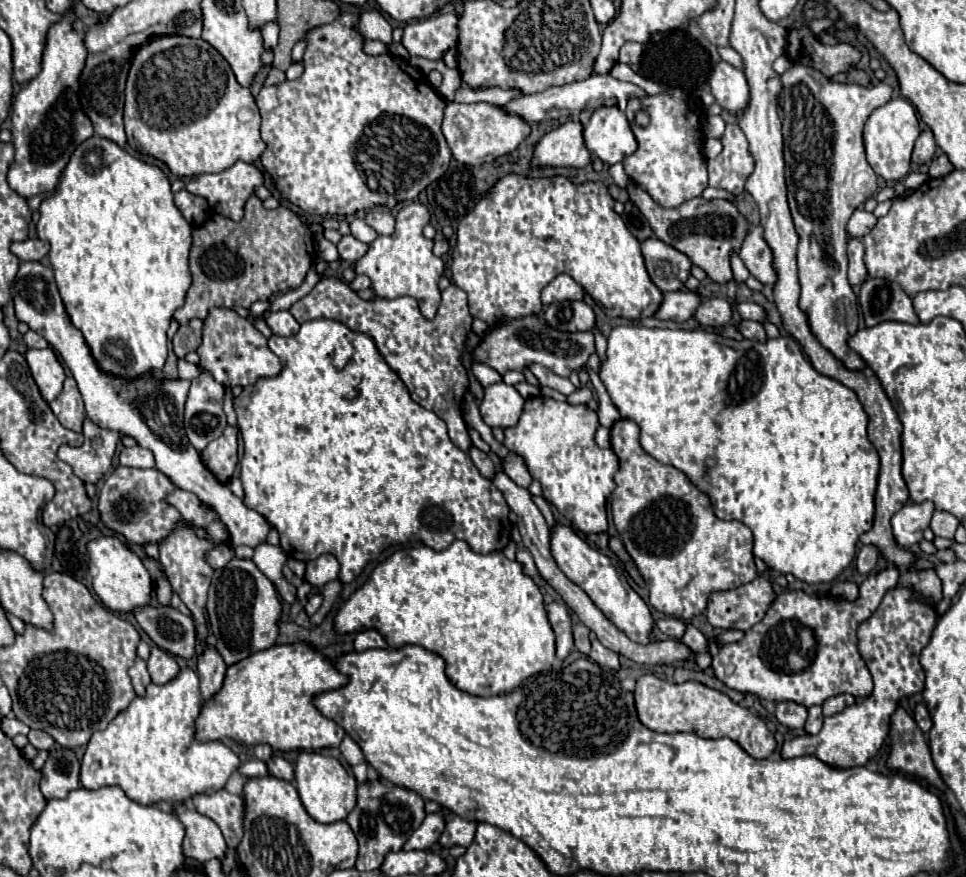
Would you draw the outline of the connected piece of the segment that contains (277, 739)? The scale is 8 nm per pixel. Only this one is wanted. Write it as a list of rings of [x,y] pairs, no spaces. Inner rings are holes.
[[[308,643],[274,645],[246,657],[242,663],[228,667],[222,691],[210,699],[210,707],[202,707],[196,719],[196,739],[232,739],[254,747],[266,743],[276,751],[338,747],[346,731],[332,719],[324,717],[312,699],[324,691],[340,689],[348,683],[336,665]]]

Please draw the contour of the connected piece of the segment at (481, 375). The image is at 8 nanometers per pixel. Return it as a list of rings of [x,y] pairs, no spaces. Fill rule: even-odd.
[[[476,363],[476,365],[472,365],[470,371],[472,371],[472,375],[480,381],[482,387],[488,387],[490,383],[498,383],[498,381],[502,379],[492,367],[486,367],[486,365],[478,365],[478,363]]]

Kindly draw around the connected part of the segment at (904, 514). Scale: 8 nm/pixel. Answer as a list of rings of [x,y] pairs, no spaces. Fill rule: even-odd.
[[[930,501],[924,503],[908,503],[892,517],[892,533],[894,541],[900,547],[910,547],[922,539],[924,529],[930,525],[934,513],[934,505]]]

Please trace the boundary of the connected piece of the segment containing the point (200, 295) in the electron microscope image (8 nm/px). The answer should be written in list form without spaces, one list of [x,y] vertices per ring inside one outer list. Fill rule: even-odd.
[[[250,197],[244,207],[244,219],[234,223],[218,213],[212,213],[210,219],[194,229],[194,243],[190,249],[190,275],[192,285],[186,293],[184,305],[174,313],[174,319],[184,325],[190,319],[204,319],[212,307],[250,307],[256,301],[266,301],[272,295],[286,293],[288,289],[296,289],[302,285],[312,261],[314,261],[314,245],[310,243],[310,255],[306,245],[306,227],[290,209],[266,209],[262,199]]]

